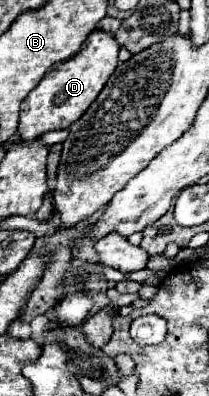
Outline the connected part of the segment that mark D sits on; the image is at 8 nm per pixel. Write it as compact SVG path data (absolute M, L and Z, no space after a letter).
M98 29L88 35L88 39L82 45L82 51L78 51L78 55L54 65L52 71L46 73L46 79L42 79L38 83L38 87L22 103L20 125L18 125L20 139L30 143L48 131L66 129L74 121L78 121L86 113L86 109L94 103L94 99L98 97L102 87L114 73L114 69L118 65L118 51L120 51L120 47L118 47L116 39L110 33L104 33Z

